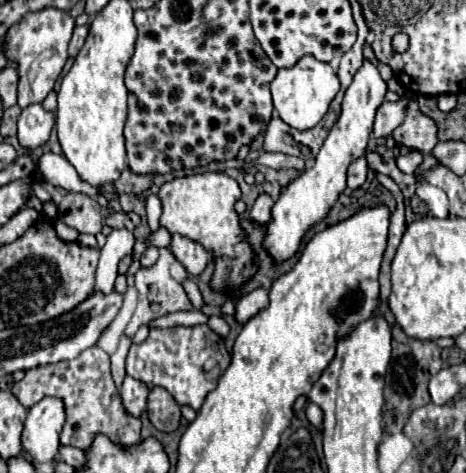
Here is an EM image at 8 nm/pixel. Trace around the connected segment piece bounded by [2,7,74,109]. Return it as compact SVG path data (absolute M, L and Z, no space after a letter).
M54 7L42 9L42 11L34 11L34 13L26 13L26 17L16 23L4 37L4 45L6 45L6 57L18 63L18 73L20 73L20 83L18 83L18 105L24 109L28 105L32 105L32 91L30 91L30 65L32 61L46 49L56 51L56 55L64 55L66 57L66 49L68 49L68 41L72 37L74 31L74 19Z

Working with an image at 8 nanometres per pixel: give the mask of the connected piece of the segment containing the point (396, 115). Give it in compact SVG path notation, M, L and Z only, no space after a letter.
M406 93L402 95L398 101L390 103L390 101L384 101L380 107L378 107L378 113L376 113L376 121L374 121L374 135L376 137L388 137L402 121L404 121L404 115L406 115L406 107L408 103L416 99L416 95L412 93Z

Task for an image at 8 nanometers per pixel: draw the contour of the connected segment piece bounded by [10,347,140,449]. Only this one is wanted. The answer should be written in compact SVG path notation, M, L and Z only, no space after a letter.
M90 347L72 361L60 361L54 365L28 369L24 379L12 385L10 393L16 395L16 399L20 399L26 409L30 409L44 397L62 399L66 409L66 423L60 433L62 445L88 449L94 435L98 433L104 433L112 441L126 447L136 445L140 441L140 419L124 411L120 393L110 375L110 355L100 347Z

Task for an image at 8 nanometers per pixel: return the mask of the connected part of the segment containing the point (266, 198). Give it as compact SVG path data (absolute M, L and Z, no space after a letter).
M260 195L254 203L254 207L250 209L250 221L256 221L258 225L266 225L270 221L270 209L272 209L274 201L270 199L270 195Z

